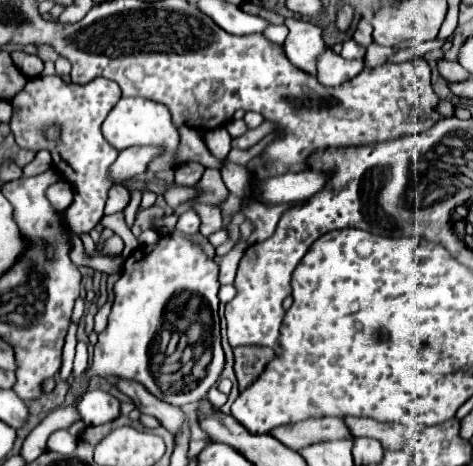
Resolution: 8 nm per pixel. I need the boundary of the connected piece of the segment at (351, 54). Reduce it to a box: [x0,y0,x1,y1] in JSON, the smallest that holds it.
[340,40,366,60]

